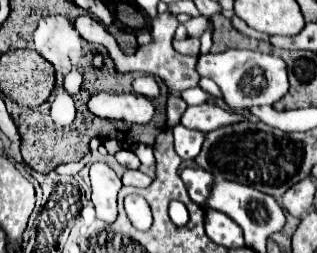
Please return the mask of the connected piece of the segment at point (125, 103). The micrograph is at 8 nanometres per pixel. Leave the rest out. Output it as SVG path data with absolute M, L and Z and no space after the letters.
M96 93L88 101L88 109L106 119L120 119L126 123L148 123L152 119L150 99L136 93Z

